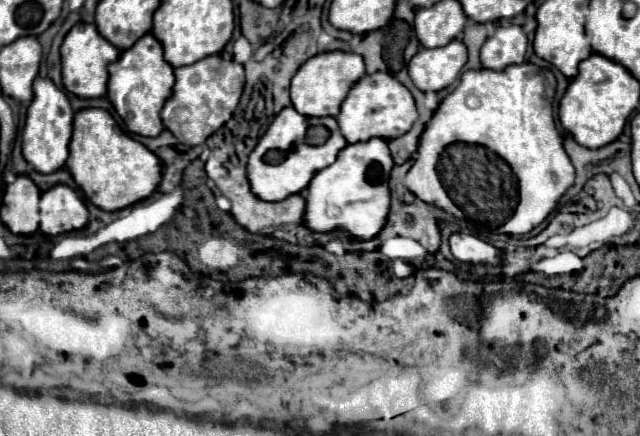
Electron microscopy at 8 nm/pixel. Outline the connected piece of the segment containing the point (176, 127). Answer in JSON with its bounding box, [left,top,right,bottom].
[161,55,243,145]

